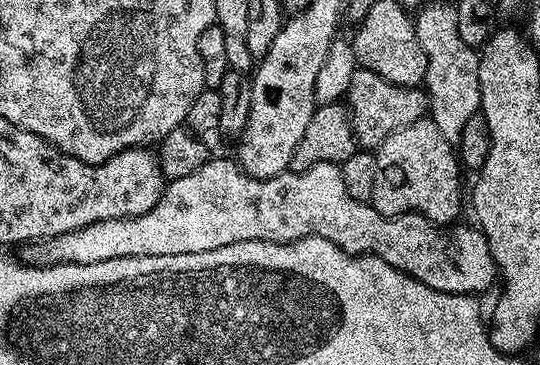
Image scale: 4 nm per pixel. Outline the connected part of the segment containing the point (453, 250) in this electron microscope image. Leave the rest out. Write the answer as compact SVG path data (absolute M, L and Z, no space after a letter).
M218 155L211 156L210 160L204 163L204 167L200 167L200 171L192 171L192 175L184 175L180 179L170 181L162 190L162 198L156 203L156 207L152 207L152 211L148 211L139 217L121 217L120 219L108 219L100 223L92 223L83 229L76 231L68 231L64 235L56 235L45 241L32 241L23 244L20 249L21 260L28 265L67 265L68 263L102 263L104 259L120 259L121 257L147 257L148 255L188 255L189 253L199 253L200 251L216 251L216 247L228 247L232 243L244 243L245 241L295 241L296 239L304 239L305 237L323 237L332 243L336 243L336 247L340 247L346 253L353 253L355 255L369 255L372 257L379 257L384 259L384 263L388 263L392 267L396 267L400 271L404 271L410 277L415 277L420 283L424 283L428 287L432 287L436 291L444 291L445 293L468 293L471 295L482 295L485 289L495 288L496 282L499 280L500 274L498 266L494 264L490 248L486 242L486 236L483 235L481 229L462 225L463 223L455 224L453 227L446 228L441 225L435 225L434 222L429 221L428 218L422 217L418 213L401 213L399 217L385 217L380 211L374 209L373 204L368 201L361 201L360 199L352 199L352 195L348 195L348 187L344 187L344 179L342 178L342 170L337 165L332 163L320 163L316 167L312 167L303 173L295 173L287 171L276 175L272 179L256 179L252 175L248 175L243 171L241 165L237 160L226 157L218 157Z

